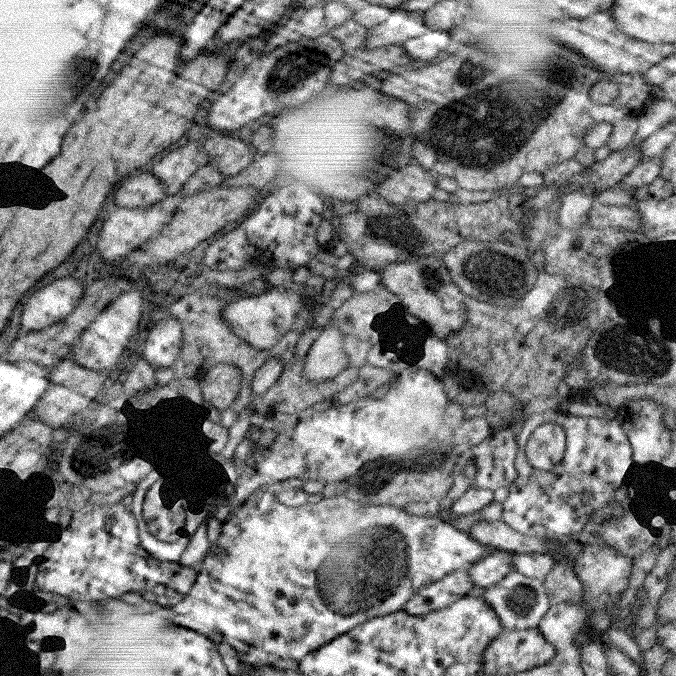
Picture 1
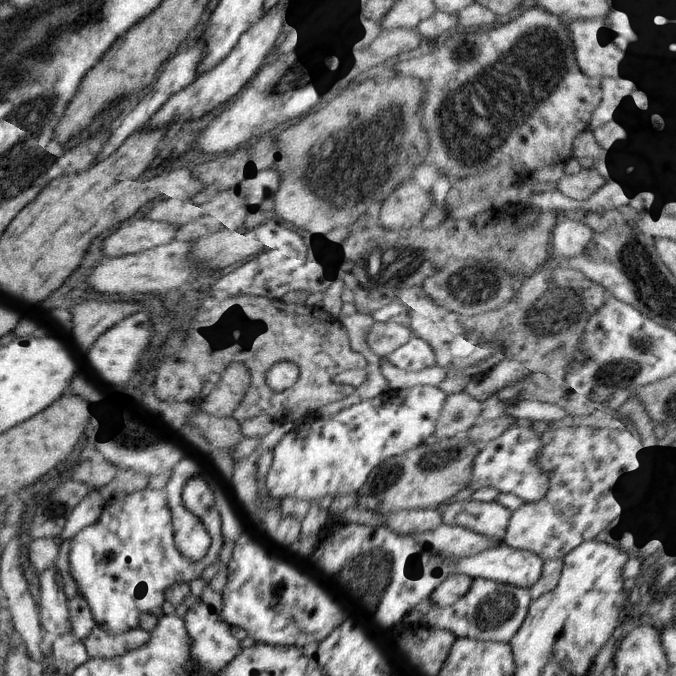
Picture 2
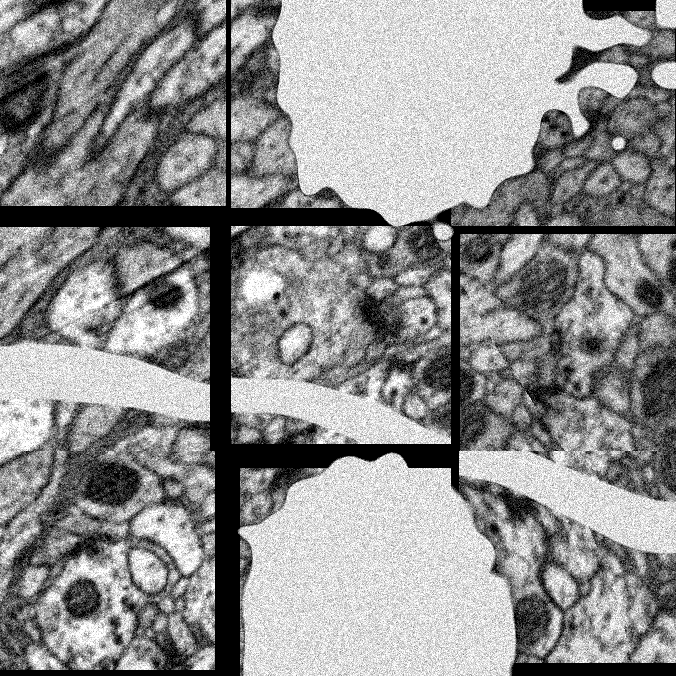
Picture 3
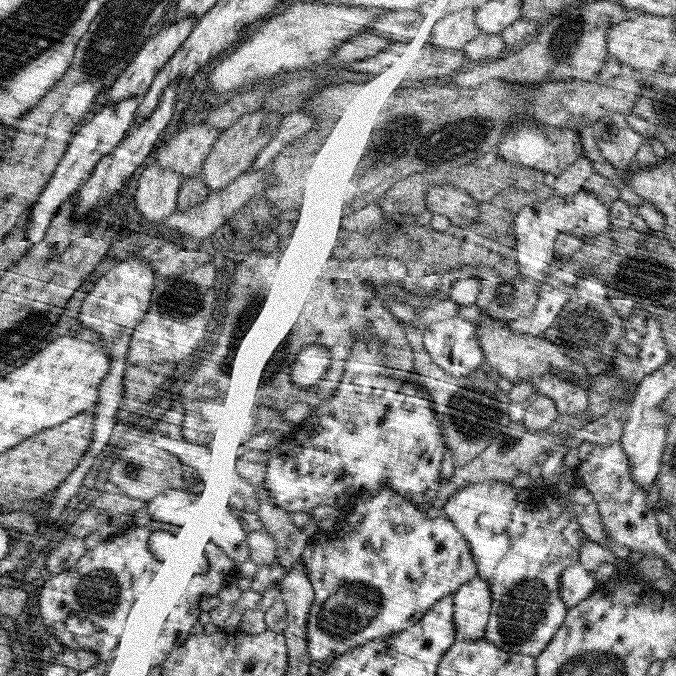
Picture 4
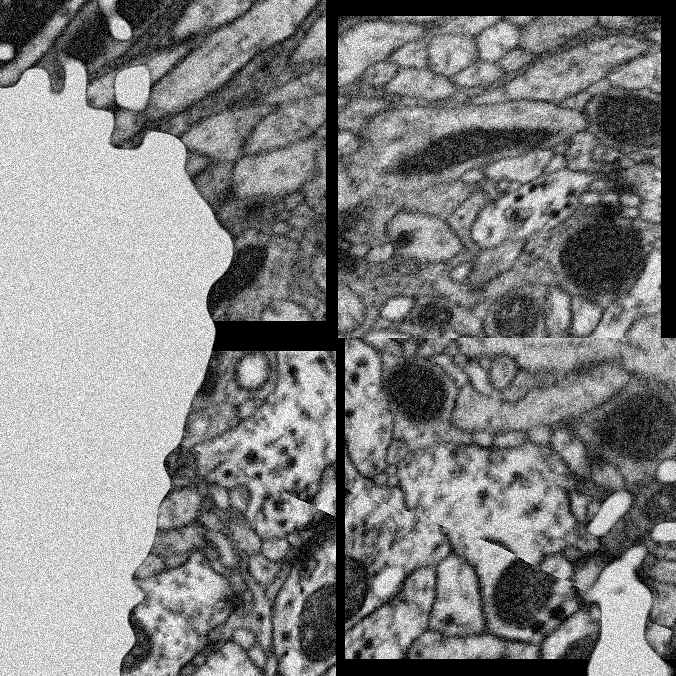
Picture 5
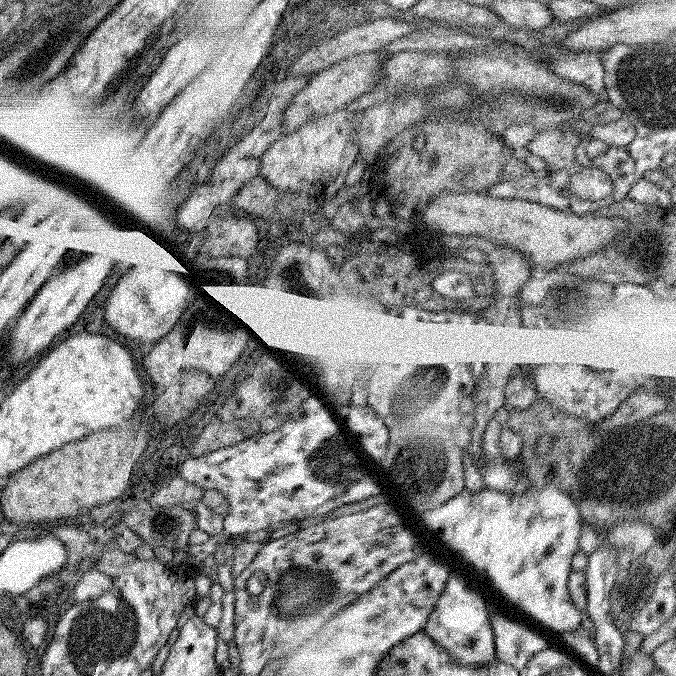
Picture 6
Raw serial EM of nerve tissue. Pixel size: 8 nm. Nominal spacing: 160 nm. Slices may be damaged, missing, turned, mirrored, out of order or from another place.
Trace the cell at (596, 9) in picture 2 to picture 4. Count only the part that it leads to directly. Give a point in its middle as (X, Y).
(660, 2)

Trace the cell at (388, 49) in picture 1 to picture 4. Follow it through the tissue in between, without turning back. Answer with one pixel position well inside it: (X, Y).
(424, 63)

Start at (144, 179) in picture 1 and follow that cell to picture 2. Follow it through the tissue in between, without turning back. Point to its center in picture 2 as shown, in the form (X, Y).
(141, 236)

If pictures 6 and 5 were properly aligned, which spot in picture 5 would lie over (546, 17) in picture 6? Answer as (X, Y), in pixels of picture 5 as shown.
(517, 71)

